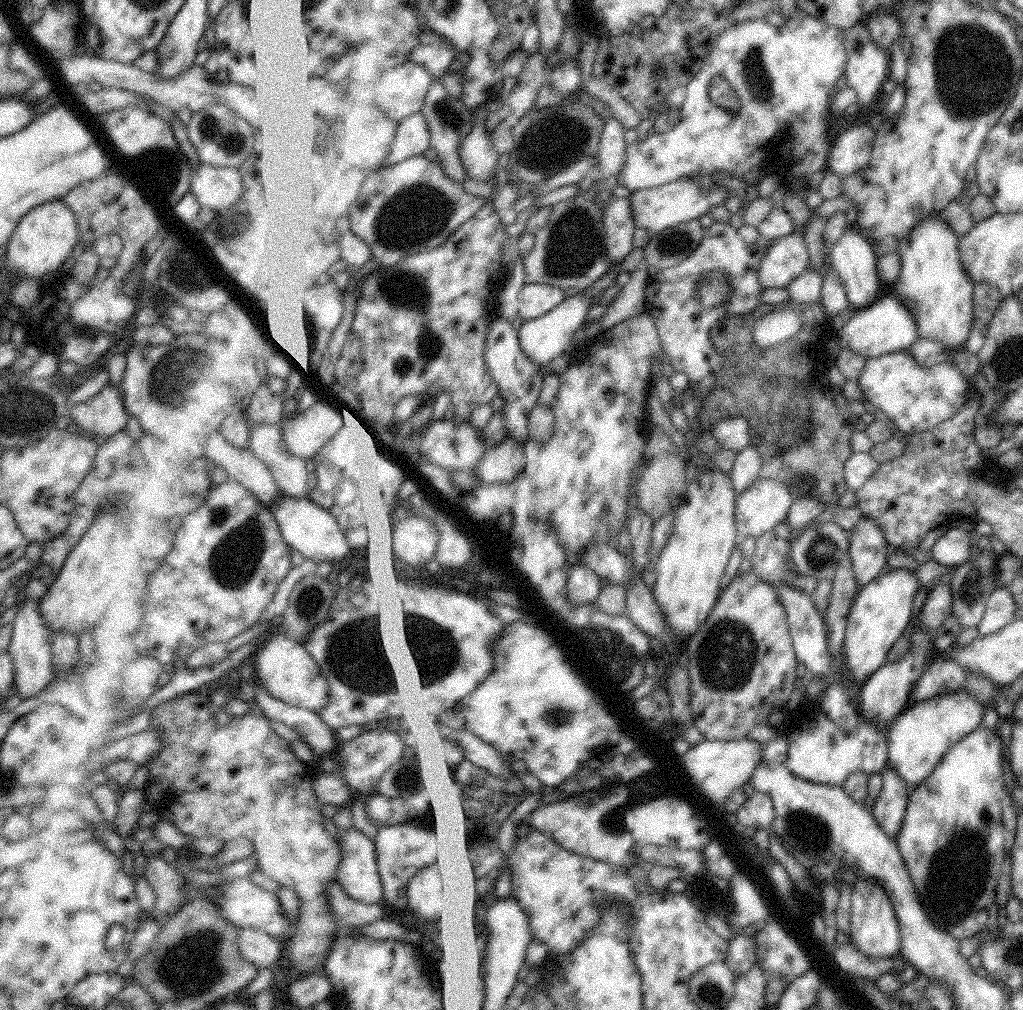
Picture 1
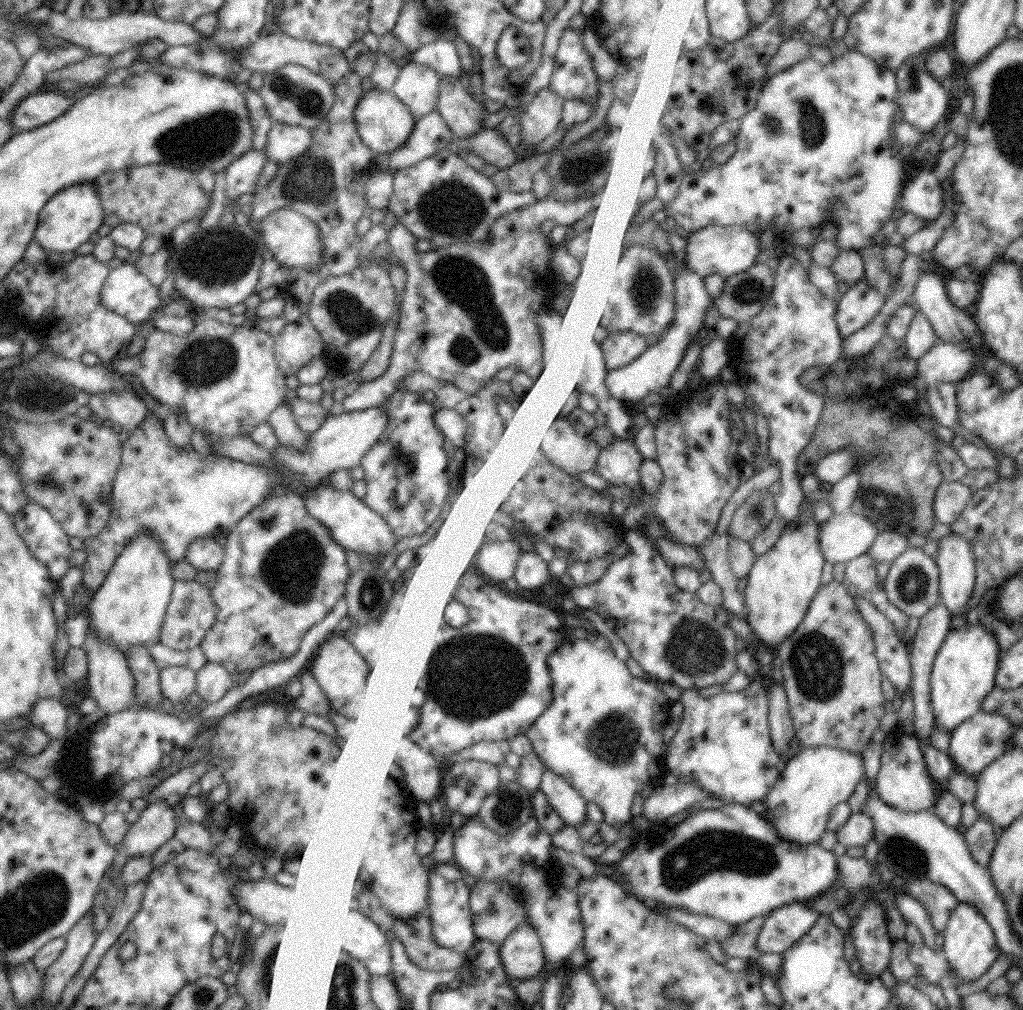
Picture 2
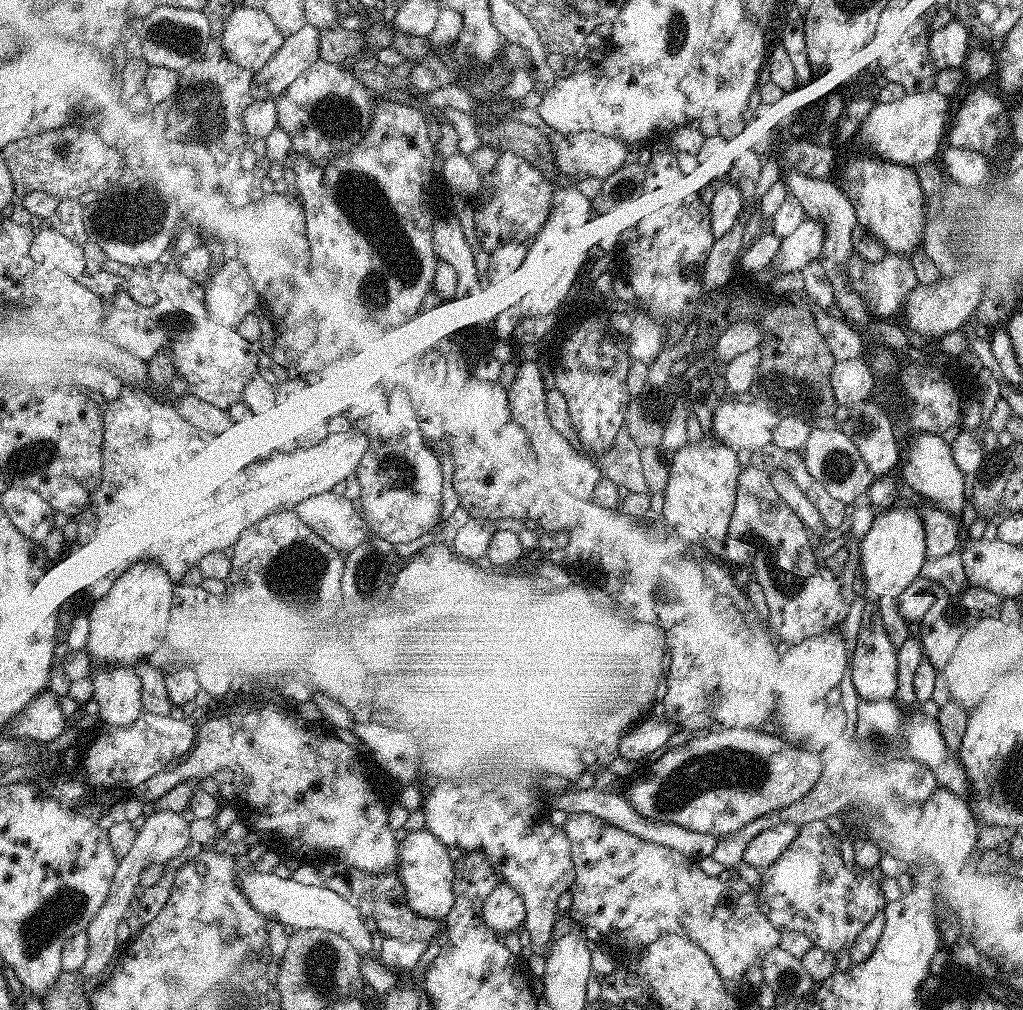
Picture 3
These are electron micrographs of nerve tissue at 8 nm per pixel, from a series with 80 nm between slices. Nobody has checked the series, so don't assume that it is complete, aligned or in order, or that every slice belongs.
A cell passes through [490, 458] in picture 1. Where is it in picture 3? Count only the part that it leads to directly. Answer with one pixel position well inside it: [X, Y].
[527, 398]

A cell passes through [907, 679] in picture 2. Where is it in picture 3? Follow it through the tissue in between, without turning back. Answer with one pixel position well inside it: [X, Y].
[788, 488]

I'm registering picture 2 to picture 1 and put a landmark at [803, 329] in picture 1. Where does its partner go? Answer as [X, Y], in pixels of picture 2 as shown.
[891, 363]

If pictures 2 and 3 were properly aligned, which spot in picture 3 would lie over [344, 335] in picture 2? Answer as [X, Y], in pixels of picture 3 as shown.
[276, 285]

